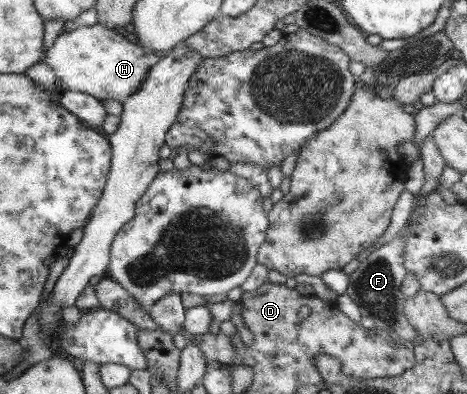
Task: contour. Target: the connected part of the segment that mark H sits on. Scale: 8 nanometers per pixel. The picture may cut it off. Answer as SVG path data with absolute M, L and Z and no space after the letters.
M96 24L69 33L62 31L53 47L45 53L43 61L55 72L62 93L81 92L100 102L114 99L123 105L130 96L140 91L150 67L156 65L159 58L146 57L138 45L130 43L123 35Z

